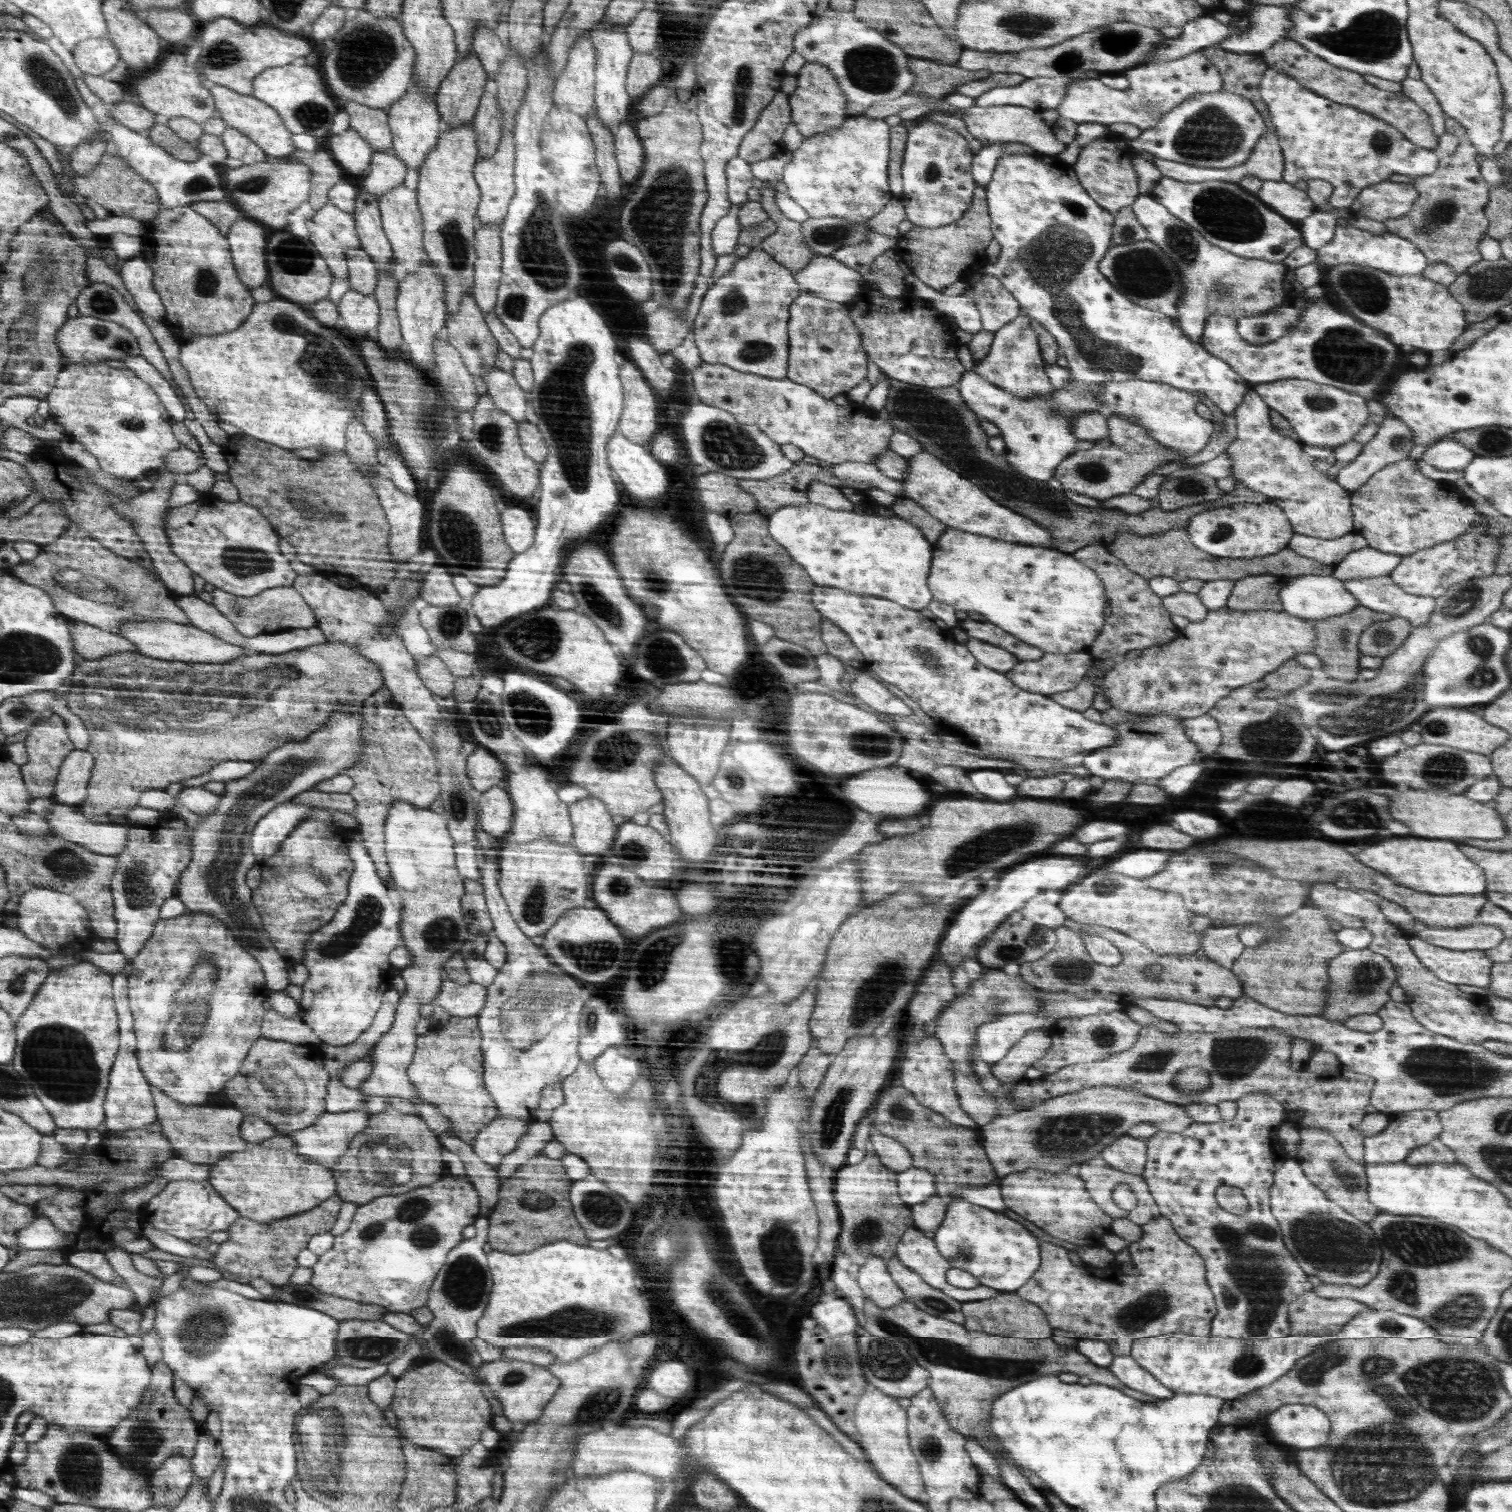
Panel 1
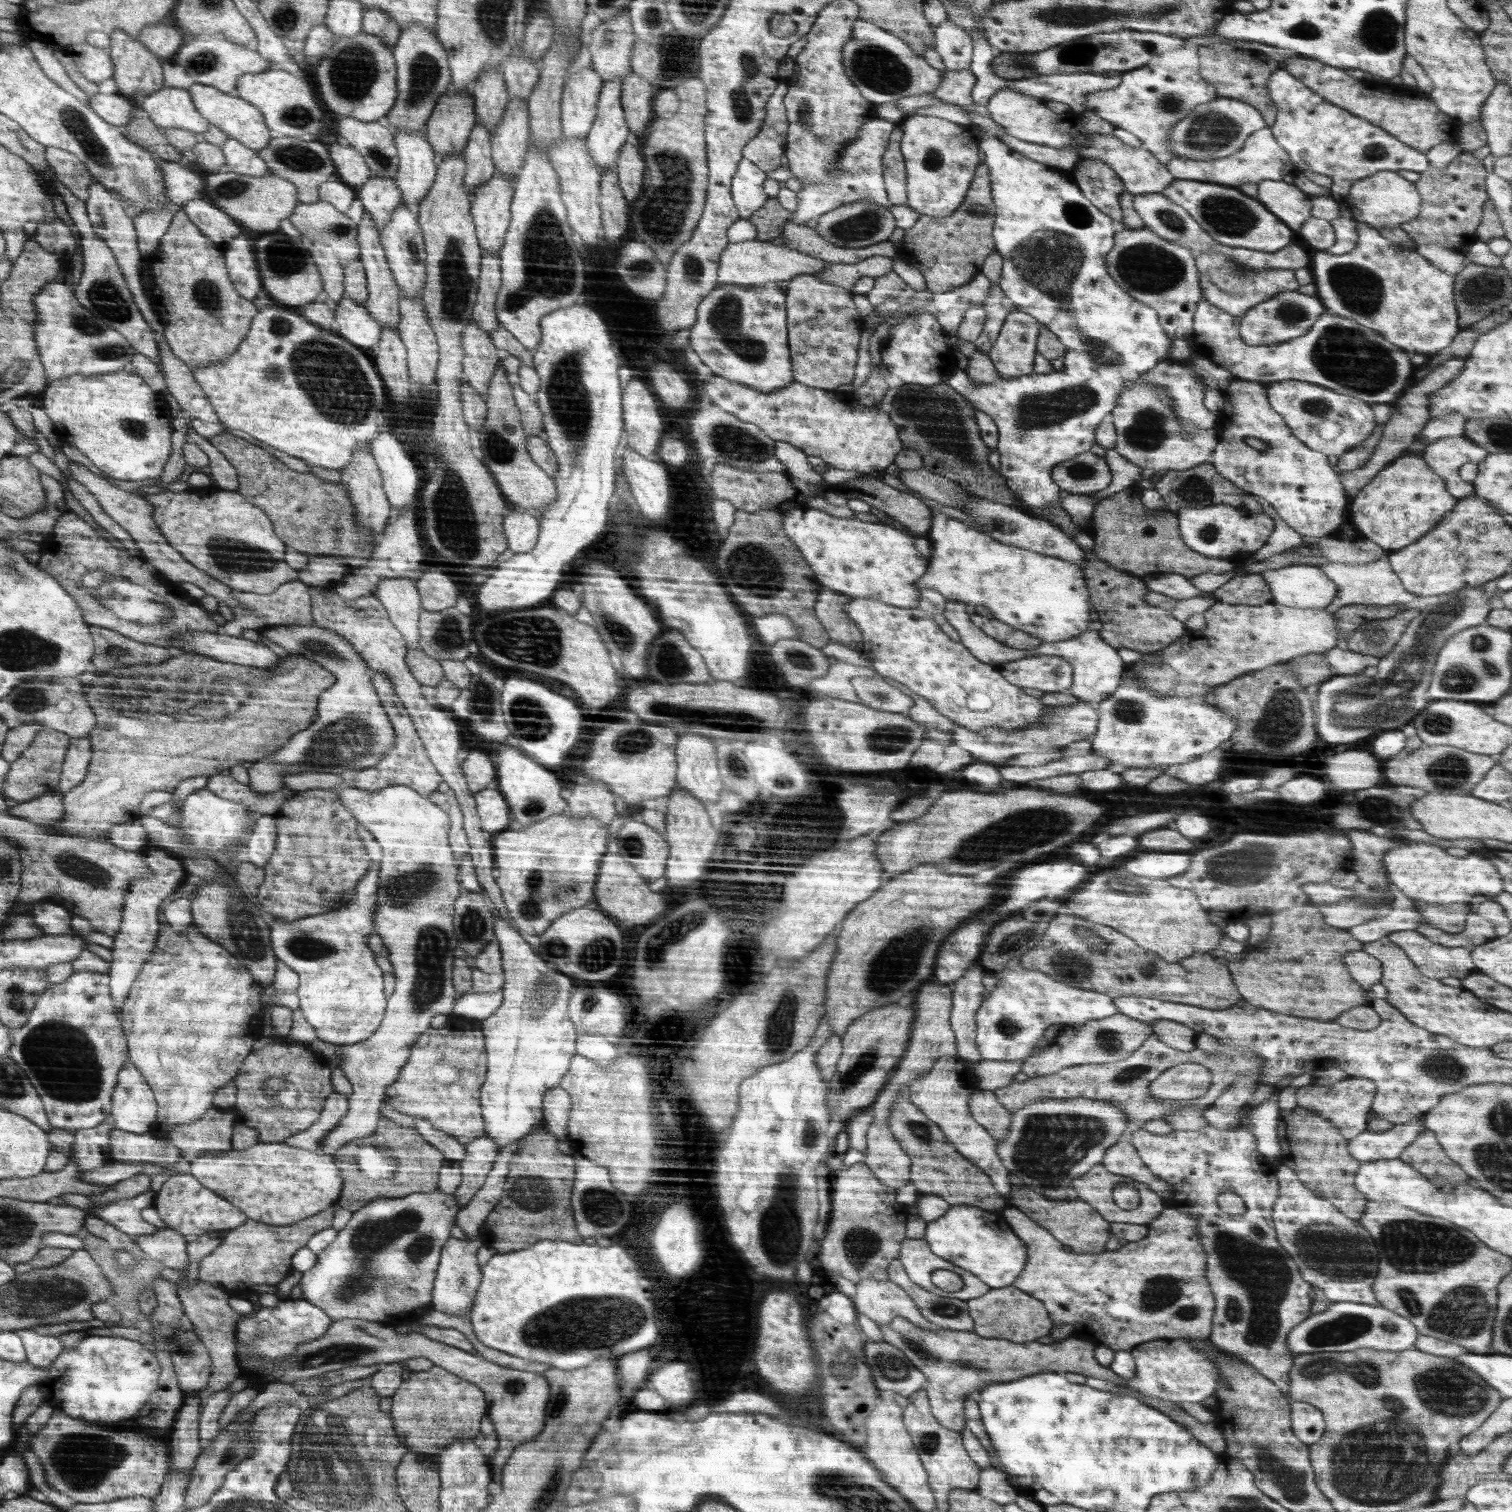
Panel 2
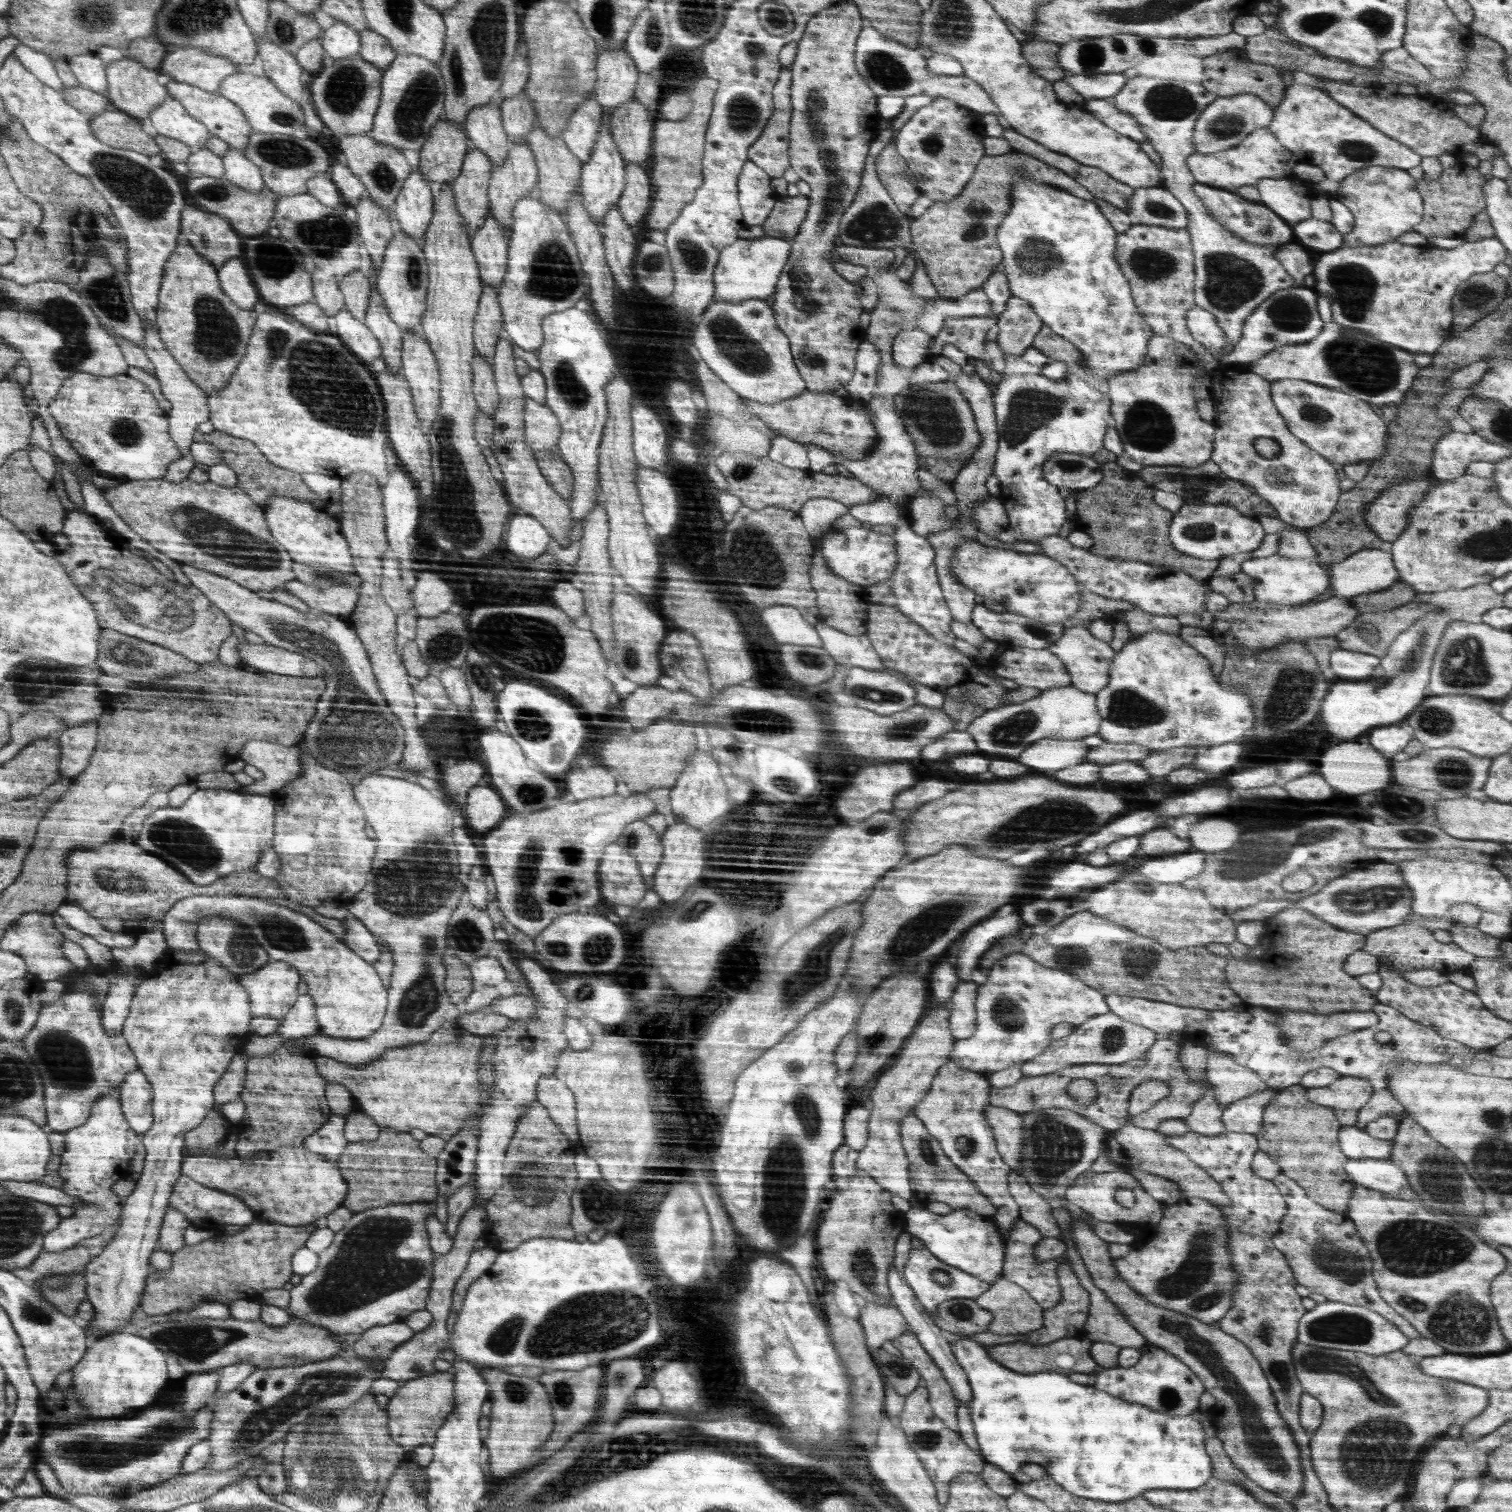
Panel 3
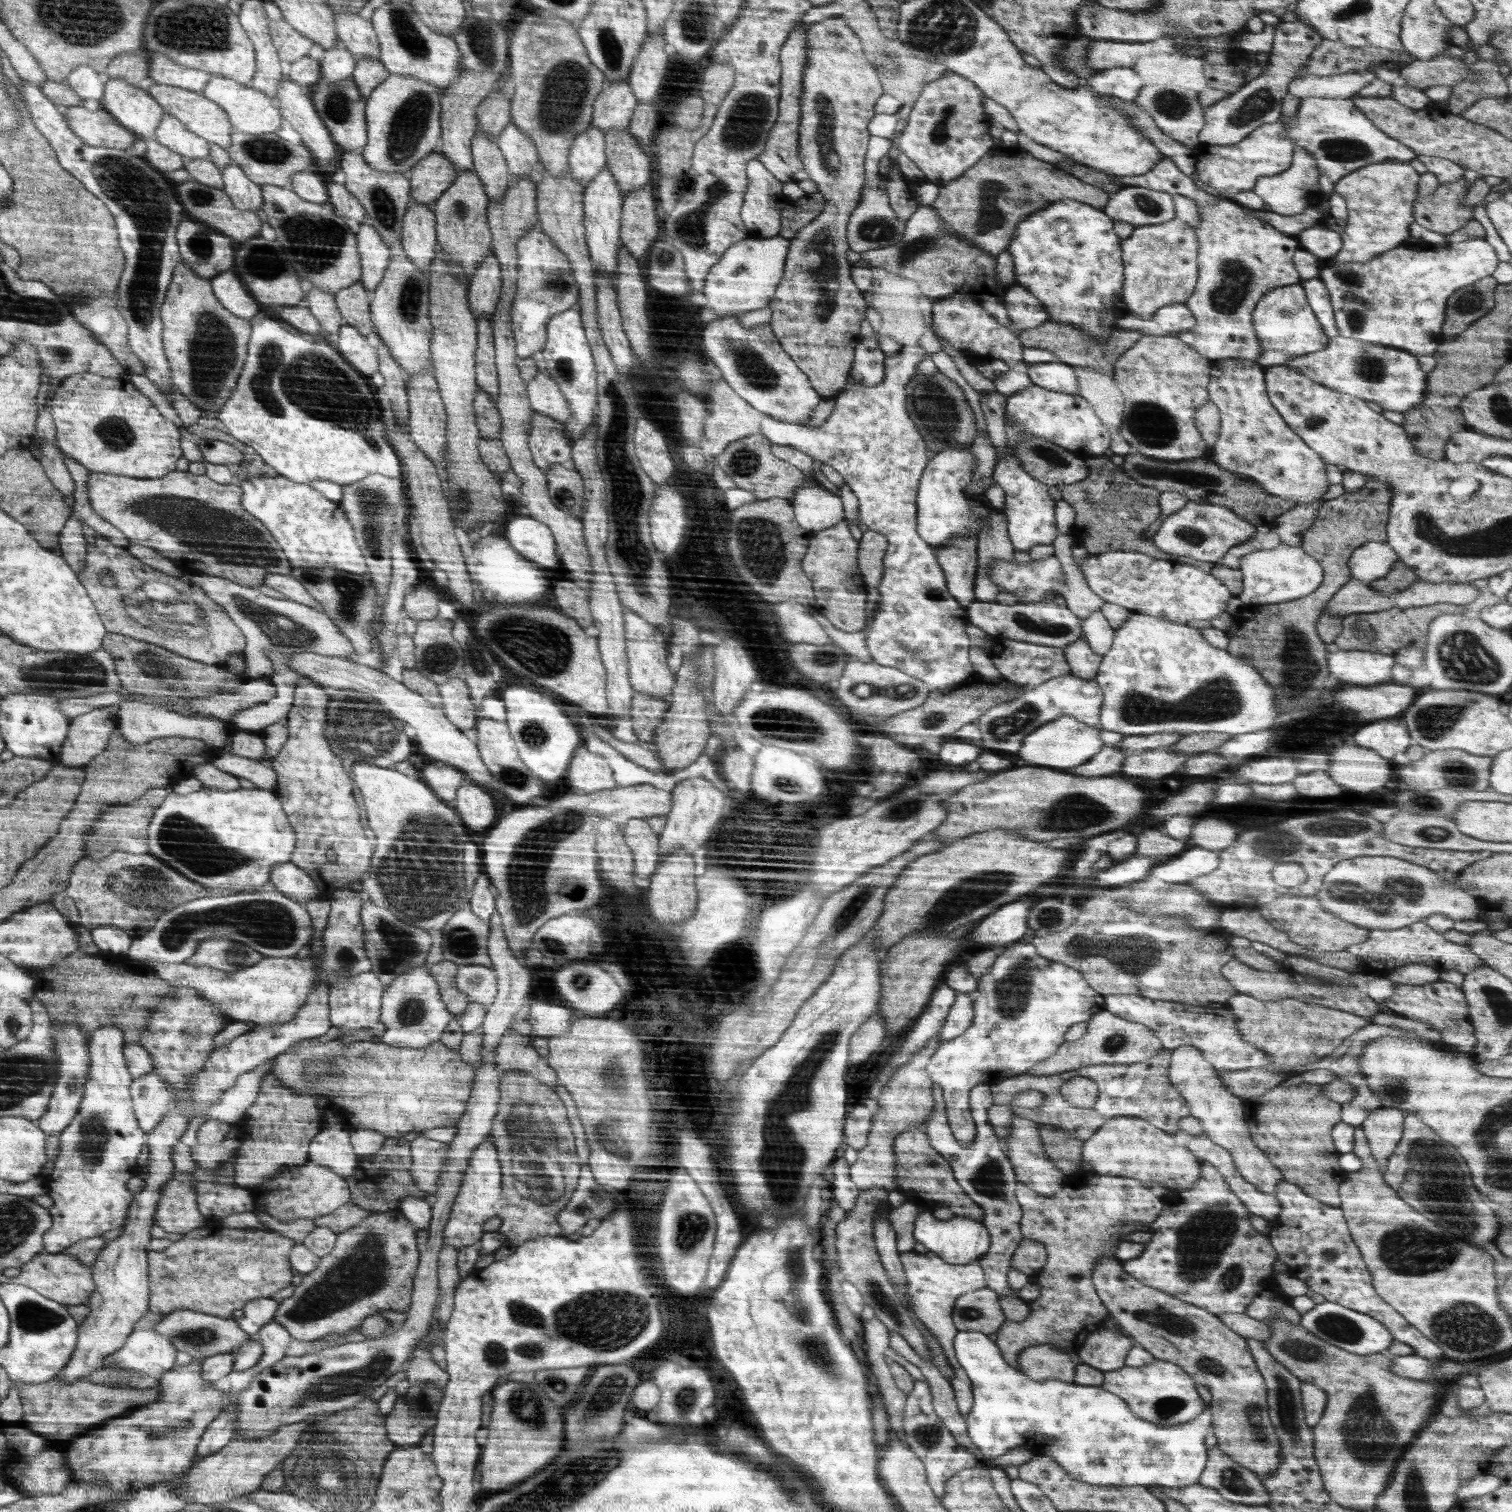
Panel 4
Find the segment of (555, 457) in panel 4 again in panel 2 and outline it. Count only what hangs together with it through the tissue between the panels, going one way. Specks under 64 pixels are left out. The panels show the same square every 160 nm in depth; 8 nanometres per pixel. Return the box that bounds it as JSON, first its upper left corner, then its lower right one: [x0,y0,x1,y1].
[508,373,544,436]

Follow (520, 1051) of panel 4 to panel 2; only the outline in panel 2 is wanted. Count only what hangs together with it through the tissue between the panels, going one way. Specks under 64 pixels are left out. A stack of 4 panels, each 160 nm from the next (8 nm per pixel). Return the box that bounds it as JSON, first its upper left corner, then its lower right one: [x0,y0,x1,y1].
[543,1086,571,1138]

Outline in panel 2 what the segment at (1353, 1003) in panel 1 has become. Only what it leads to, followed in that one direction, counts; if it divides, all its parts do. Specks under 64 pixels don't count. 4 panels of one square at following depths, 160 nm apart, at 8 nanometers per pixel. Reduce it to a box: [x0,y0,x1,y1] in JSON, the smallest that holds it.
[1343,950,1383,1004]

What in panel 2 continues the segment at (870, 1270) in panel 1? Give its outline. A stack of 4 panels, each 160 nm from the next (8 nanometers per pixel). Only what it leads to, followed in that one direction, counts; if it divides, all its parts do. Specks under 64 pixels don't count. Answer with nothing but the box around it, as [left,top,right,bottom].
[852,1279,931,1328]

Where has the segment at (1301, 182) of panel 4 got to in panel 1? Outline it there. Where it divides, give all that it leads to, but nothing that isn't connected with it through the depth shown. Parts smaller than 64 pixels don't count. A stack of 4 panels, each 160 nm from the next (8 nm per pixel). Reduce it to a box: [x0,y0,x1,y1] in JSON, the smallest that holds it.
[1256,180,1316,222]

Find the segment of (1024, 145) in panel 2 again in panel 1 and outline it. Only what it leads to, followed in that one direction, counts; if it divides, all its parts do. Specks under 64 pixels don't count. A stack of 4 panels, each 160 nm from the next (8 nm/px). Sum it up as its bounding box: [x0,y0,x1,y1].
[1117,87,1266,168]

